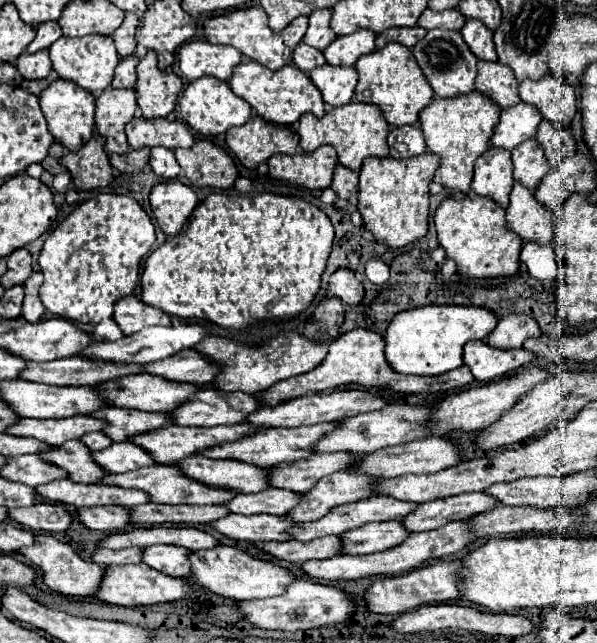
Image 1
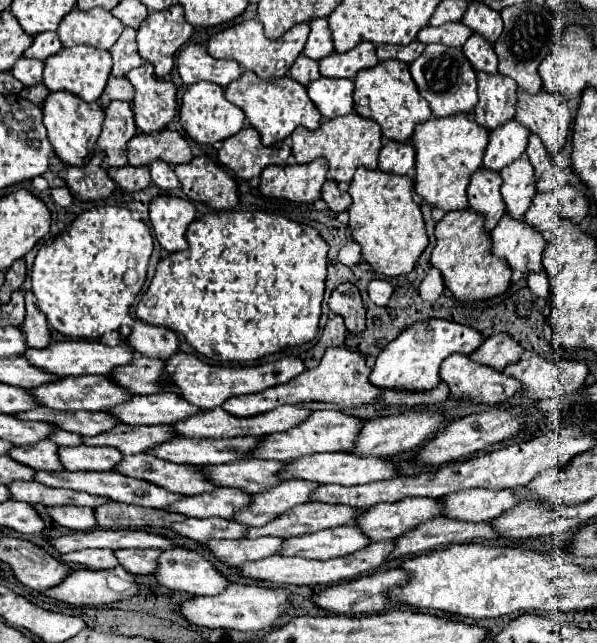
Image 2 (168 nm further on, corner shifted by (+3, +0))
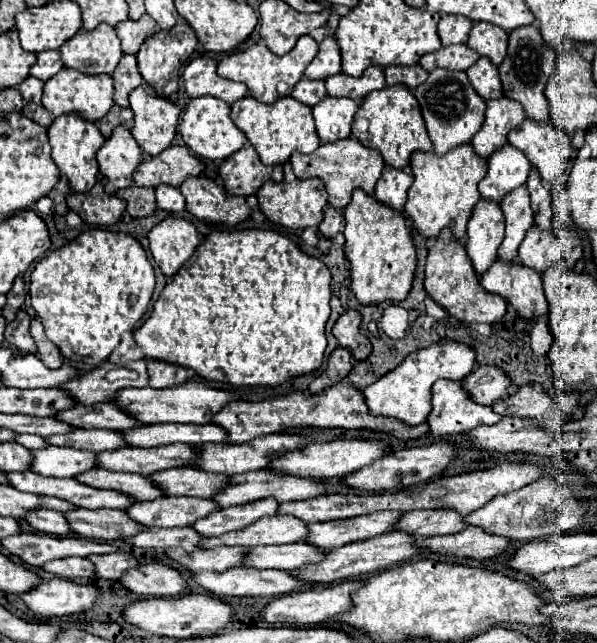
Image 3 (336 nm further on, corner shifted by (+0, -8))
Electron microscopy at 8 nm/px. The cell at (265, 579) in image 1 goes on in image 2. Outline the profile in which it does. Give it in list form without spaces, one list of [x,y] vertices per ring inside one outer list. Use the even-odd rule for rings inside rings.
[[[171,548],[163,550],[157,560],[155,578],[161,586],[187,594],[213,596],[227,588],[227,578],[197,552]]]

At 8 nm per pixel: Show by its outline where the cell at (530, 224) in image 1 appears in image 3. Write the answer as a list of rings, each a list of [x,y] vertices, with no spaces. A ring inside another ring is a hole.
[[[496,258],[494,264],[482,274],[482,286],[512,302],[522,318],[538,318],[546,312],[546,294],[542,278],[534,268]]]

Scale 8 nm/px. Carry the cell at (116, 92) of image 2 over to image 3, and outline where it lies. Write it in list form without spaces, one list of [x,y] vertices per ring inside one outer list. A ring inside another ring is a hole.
[[[112,106],[110,112],[98,122],[100,124],[100,132],[104,134],[104,138],[108,138],[112,134],[112,130],[118,126],[118,124],[126,124],[130,126],[134,120],[134,112],[130,108],[122,108],[122,106]]]

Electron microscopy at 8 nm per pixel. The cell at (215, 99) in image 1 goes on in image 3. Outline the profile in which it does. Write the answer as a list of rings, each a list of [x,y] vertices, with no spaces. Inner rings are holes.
[[[198,96],[188,102],[182,122],[180,122],[180,134],[196,156],[202,156],[208,160],[216,160],[216,158],[224,160],[246,144],[246,136],[230,120],[230,106],[214,96]]]

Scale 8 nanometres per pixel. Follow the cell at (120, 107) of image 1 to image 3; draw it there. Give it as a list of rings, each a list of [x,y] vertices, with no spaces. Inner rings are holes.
[[[120,124],[114,128],[112,136],[102,144],[96,158],[100,172],[108,180],[106,192],[114,194],[116,190],[134,184],[132,172],[144,160],[144,154],[140,152],[140,146],[126,128],[126,124]]]

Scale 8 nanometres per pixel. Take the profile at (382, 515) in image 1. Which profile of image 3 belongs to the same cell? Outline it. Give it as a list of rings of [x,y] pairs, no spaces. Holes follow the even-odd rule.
[[[264,516],[258,524],[250,528],[222,534],[216,538],[206,538],[204,548],[218,546],[268,546],[268,544],[290,544],[304,542],[308,536],[308,524],[296,516]]]

